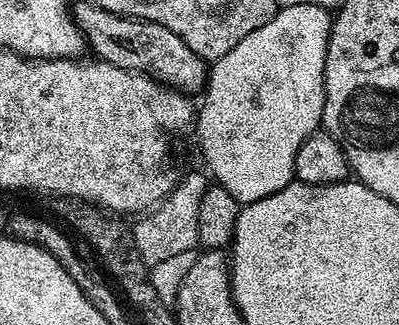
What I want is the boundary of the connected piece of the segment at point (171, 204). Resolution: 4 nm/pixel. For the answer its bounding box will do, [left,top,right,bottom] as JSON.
[132,172,209,265]

